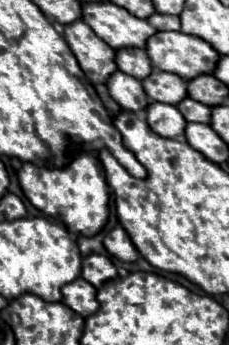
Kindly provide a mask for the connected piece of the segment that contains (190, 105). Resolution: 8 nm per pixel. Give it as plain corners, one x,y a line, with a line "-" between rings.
185,98
183,102
177,104
179,112
187,118
187,122
201,122
201,124
211,124
211,108
197,102
197,100
191,100
191,98

